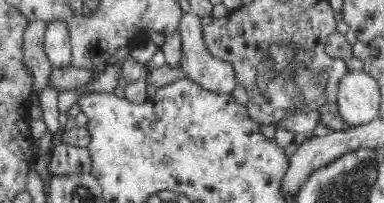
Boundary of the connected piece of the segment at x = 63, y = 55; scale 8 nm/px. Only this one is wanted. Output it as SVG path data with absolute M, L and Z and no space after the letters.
M52 21L46 25L44 48L49 61L57 68L68 68L71 64L70 31L62 21Z

